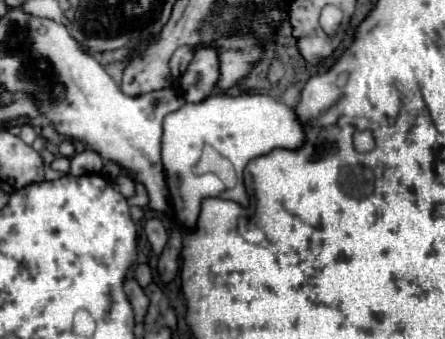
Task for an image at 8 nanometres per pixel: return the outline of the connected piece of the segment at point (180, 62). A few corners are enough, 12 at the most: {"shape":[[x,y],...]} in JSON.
{"shape":[[180,46],[170,60],[174,78],[184,74],[192,48]]}

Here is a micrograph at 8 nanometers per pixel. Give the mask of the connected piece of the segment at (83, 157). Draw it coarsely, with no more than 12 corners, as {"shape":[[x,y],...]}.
{"shape":[[94,150],[72,156],[72,176],[98,174],[104,160]]}

